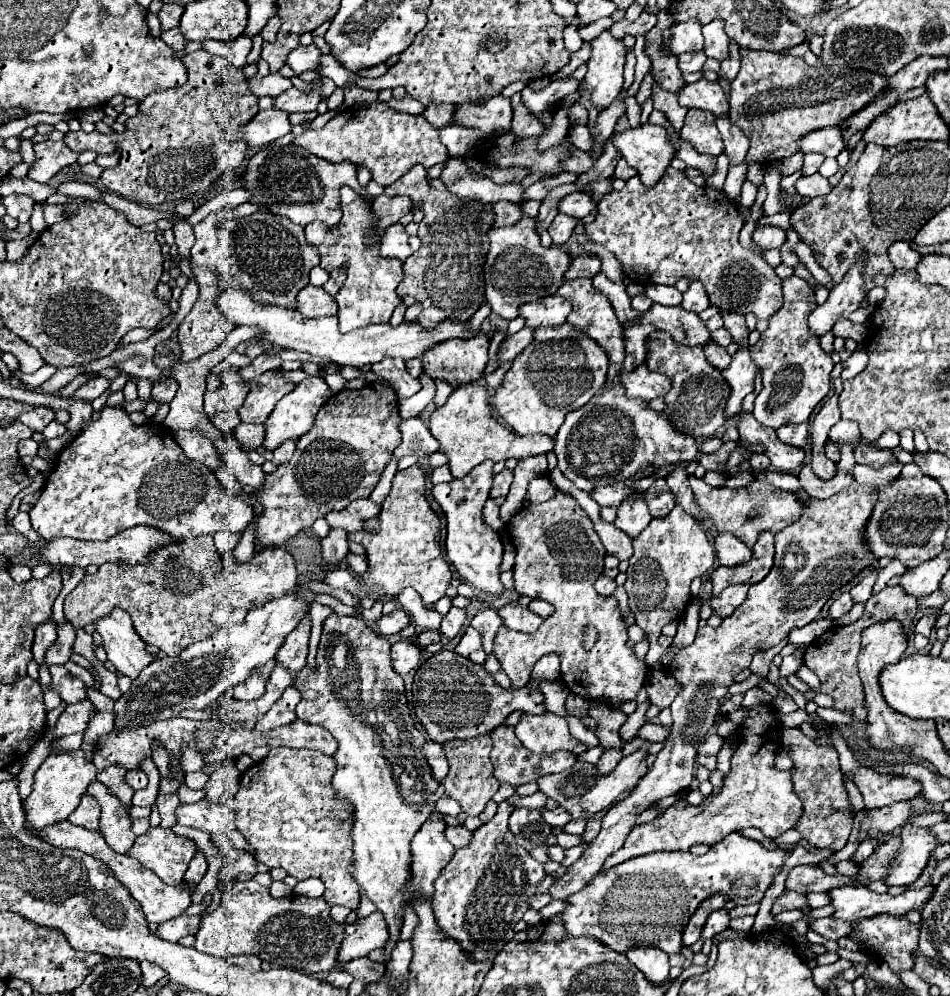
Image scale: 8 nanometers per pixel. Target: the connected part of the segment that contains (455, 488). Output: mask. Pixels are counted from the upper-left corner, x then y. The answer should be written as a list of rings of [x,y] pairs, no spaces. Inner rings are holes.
[[[486,460],[486,462],[478,464],[462,480],[450,480],[444,484],[436,484],[432,488],[432,496],[440,504],[444,516],[446,516],[446,522],[448,522],[446,524],[446,544],[444,544],[448,562],[454,564],[456,572],[468,584],[472,584],[484,592],[500,594],[504,590],[504,586],[500,582],[498,566],[502,562],[504,546],[500,542],[498,532],[492,530],[482,518],[482,506],[490,498],[490,488],[492,488],[492,480],[494,480],[492,466],[494,466],[494,462]]]

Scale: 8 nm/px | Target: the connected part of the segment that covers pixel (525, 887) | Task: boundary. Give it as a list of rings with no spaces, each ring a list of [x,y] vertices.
[[[506,800],[500,802],[496,816],[472,832],[470,844],[454,852],[436,880],[432,908],[438,930],[454,938],[472,960],[494,958],[514,938],[516,922],[530,908],[528,900],[538,894],[538,886],[546,876],[544,866],[516,844],[508,828],[512,810]]]

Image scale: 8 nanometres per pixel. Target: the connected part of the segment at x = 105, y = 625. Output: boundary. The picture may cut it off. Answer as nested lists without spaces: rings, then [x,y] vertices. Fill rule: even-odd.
[[[114,608],[114,612],[98,618],[94,626],[104,640],[102,646],[108,660],[116,666],[116,670],[124,672],[132,680],[154,660],[154,656],[146,652],[146,644],[134,632],[130,616],[124,610]]]

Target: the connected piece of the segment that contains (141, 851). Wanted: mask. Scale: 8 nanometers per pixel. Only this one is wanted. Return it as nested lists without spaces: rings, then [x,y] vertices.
[[[156,826],[138,836],[128,854],[144,868],[158,874],[164,884],[176,886],[182,882],[188,864],[196,854],[196,844],[184,836],[176,836],[170,828]]]

